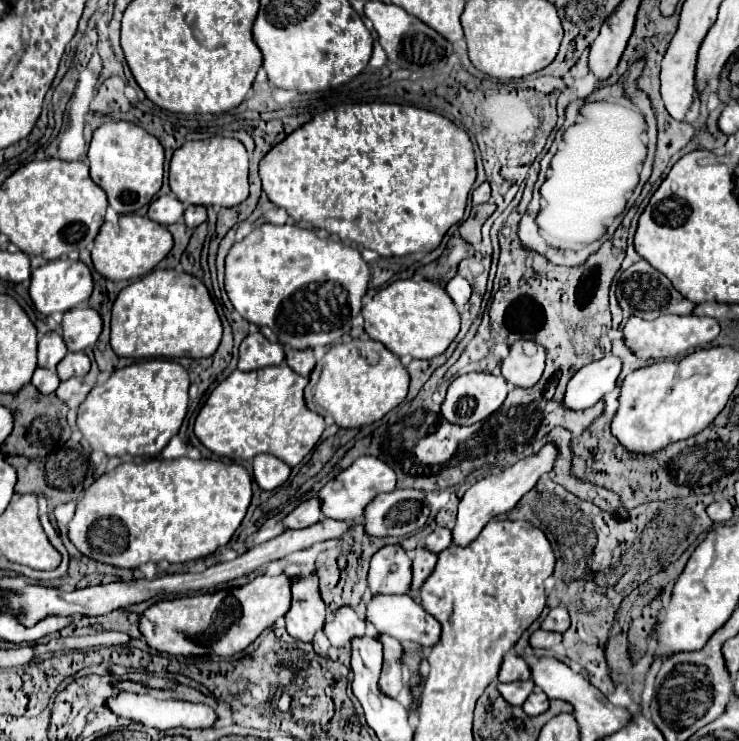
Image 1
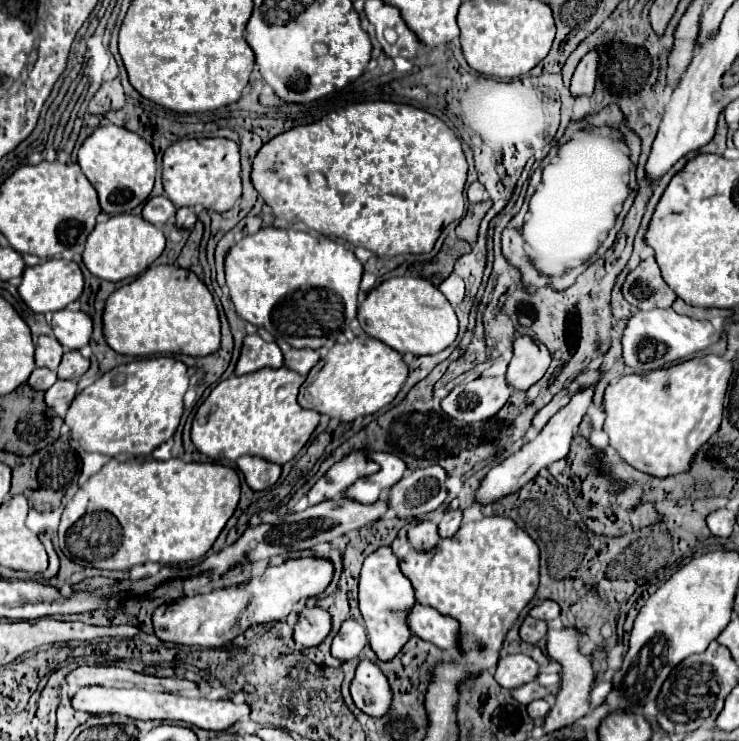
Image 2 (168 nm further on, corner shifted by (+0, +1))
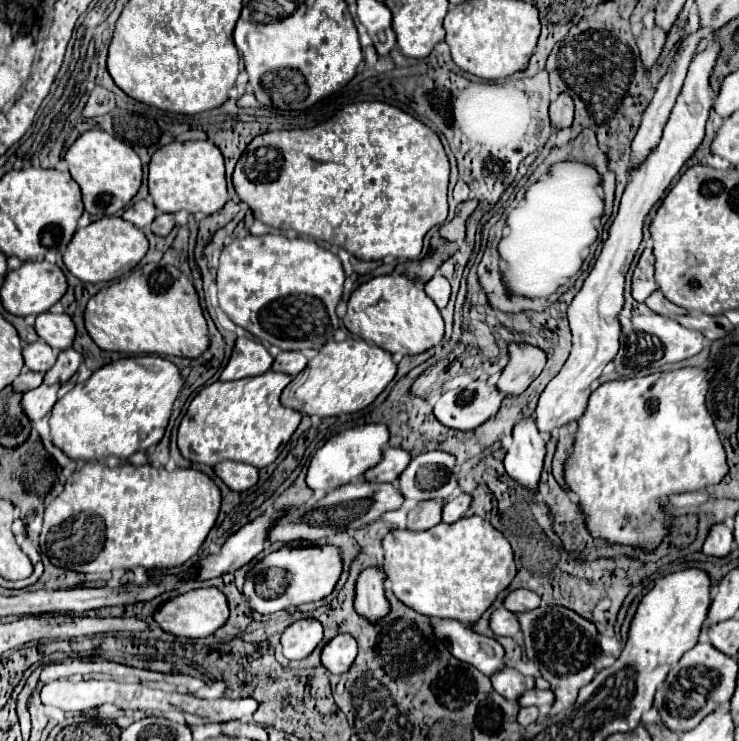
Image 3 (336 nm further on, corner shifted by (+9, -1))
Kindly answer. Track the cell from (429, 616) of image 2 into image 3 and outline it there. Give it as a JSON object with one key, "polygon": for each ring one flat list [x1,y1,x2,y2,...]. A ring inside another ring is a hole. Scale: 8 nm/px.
{"polygon":[[431,620,431,628,433,638,441,642,449,640,449,650,455,658,475,666,483,674,491,676,503,666,503,648,497,640,481,636,457,620]]}

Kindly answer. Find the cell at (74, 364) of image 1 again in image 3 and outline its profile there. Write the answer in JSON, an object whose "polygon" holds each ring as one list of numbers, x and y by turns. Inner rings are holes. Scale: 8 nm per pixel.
{"polygon":[[73,348,59,352,55,366,45,374,43,382,45,384,63,384,77,372,79,364,81,364,81,356]]}

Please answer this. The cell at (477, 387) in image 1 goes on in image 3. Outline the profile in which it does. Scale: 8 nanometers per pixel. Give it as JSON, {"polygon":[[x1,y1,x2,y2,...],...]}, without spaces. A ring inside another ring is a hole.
{"polygon":[[475,380,467,388,445,392,435,404,435,418,455,430,473,430,497,414,501,400,497,386]]}

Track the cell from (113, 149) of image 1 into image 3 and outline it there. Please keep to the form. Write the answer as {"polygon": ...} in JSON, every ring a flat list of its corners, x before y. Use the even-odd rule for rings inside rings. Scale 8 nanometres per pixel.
{"polygon":[[103,130,83,132,67,150,65,160,73,180,83,192,85,210,91,216,113,216,119,214,127,202,139,192,143,180,143,168,137,152,125,142,113,138]]}

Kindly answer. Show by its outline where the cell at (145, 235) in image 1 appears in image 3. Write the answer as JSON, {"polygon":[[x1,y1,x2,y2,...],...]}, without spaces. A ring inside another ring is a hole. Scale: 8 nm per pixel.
{"polygon":[[111,216,111,218,99,218,91,222,87,228,79,228,63,254,63,262,67,270,79,280,97,284,125,276,127,266,129,270,137,266,139,260,147,254,147,250,149,250,149,242,139,228,135,228,131,222,123,218]]}

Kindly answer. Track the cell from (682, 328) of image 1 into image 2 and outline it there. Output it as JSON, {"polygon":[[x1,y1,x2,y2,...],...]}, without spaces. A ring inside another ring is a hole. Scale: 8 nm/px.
{"polygon":[[656,308,656,310,640,310,636,312,624,330,624,360,626,366,636,372,652,372,664,368,664,364,678,362,694,352,706,350,710,344,718,342,720,334,708,320,694,320,688,316,676,314,672,308]]}

